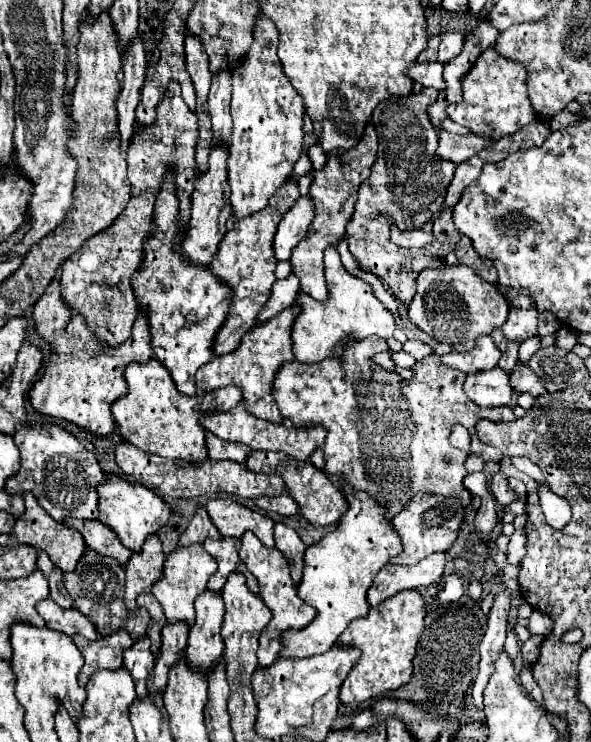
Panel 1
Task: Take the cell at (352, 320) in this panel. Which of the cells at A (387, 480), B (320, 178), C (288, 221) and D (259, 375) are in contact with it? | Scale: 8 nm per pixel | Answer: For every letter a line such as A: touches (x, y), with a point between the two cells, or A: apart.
A: touches (324, 356)
B: touches (324, 279)
C: apart
D: touches (290, 330)

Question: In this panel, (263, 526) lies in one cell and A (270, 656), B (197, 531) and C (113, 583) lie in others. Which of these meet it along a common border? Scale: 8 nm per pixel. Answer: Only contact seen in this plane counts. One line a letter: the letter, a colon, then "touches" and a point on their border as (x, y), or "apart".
A: touches (258, 539)
B: touches (212, 521)
C: apart

